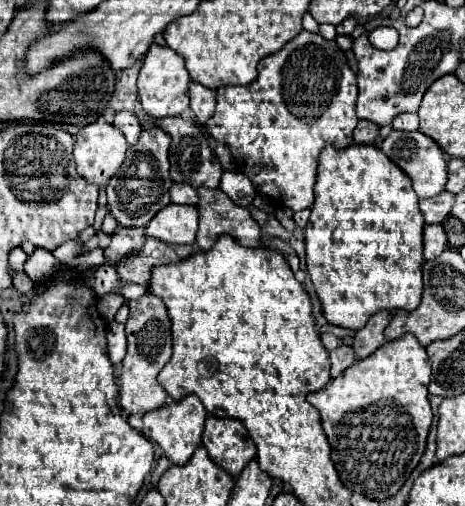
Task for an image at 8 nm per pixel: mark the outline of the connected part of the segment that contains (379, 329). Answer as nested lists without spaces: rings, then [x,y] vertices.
[[[378,311],[376,315],[372,315],[368,319],[364,329],[356,331],[352,349],[356,351],[358,359],[366,359],[368,355],[372,355],[384,343],[384,329],[386,329],[388,321],[390,321],[390,313]]]

